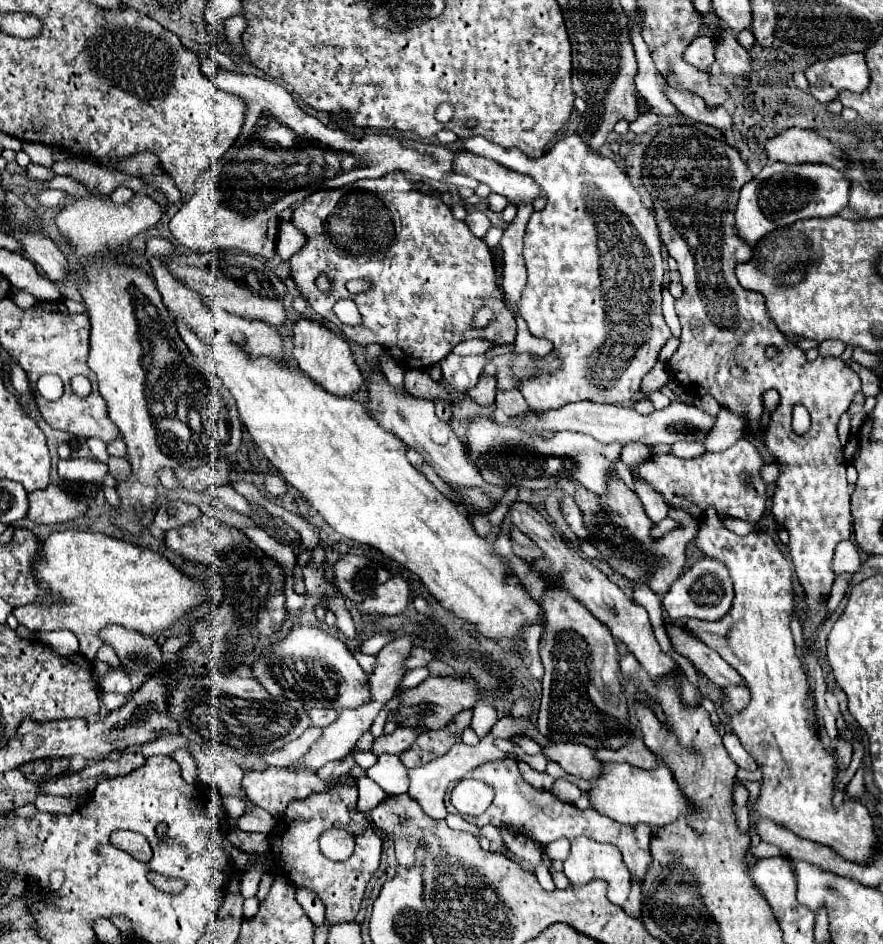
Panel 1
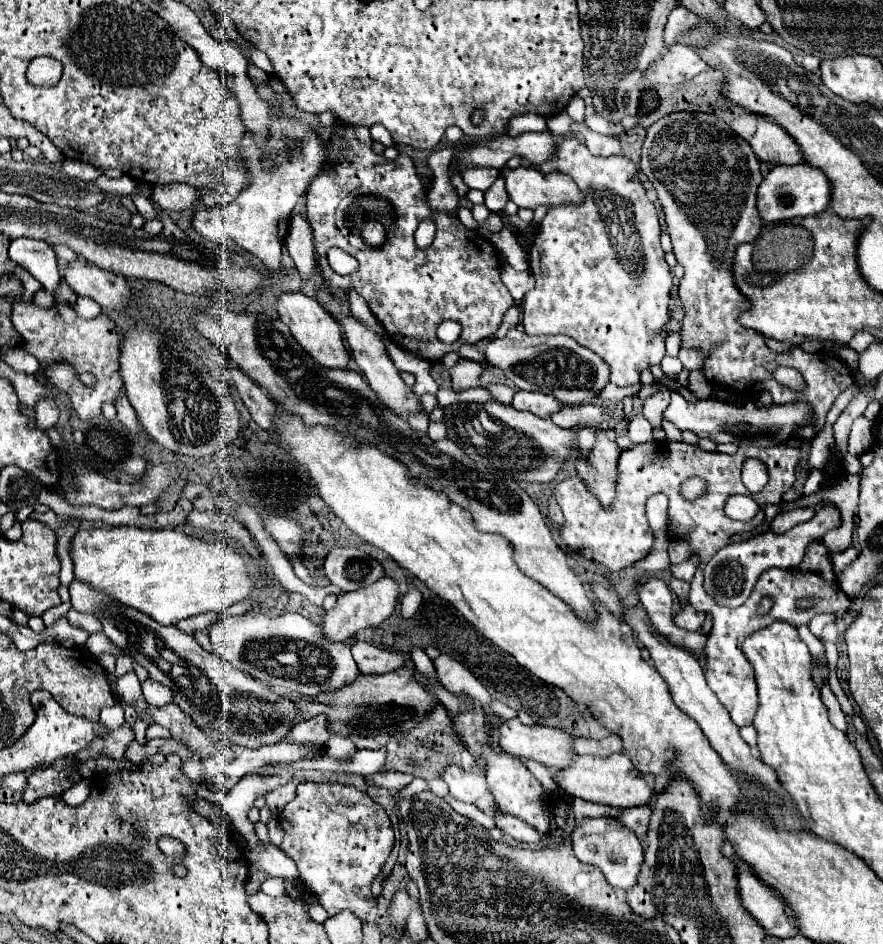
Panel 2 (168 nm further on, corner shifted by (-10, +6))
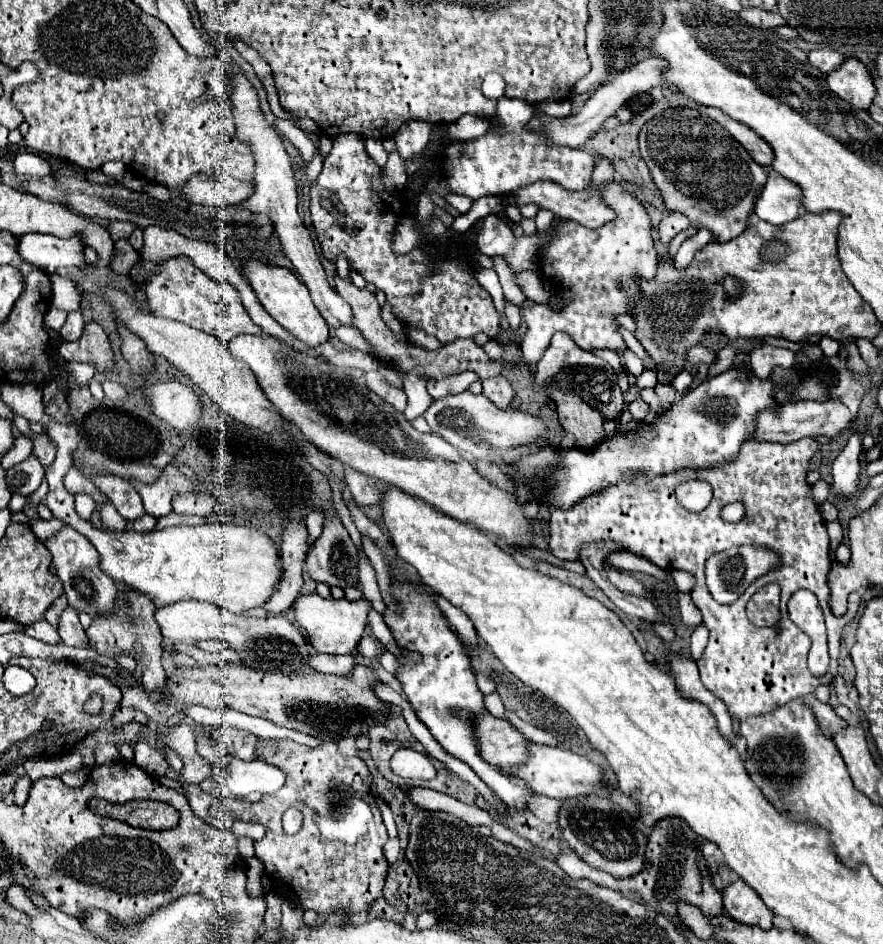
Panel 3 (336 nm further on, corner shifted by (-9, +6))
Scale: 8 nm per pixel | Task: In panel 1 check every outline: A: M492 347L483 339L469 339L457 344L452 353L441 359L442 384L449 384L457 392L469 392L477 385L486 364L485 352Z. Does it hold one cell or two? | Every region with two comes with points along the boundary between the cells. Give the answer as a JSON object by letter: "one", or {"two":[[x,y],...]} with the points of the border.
{"A":{"two":[[452,353],[458,355],[483,355]]}}

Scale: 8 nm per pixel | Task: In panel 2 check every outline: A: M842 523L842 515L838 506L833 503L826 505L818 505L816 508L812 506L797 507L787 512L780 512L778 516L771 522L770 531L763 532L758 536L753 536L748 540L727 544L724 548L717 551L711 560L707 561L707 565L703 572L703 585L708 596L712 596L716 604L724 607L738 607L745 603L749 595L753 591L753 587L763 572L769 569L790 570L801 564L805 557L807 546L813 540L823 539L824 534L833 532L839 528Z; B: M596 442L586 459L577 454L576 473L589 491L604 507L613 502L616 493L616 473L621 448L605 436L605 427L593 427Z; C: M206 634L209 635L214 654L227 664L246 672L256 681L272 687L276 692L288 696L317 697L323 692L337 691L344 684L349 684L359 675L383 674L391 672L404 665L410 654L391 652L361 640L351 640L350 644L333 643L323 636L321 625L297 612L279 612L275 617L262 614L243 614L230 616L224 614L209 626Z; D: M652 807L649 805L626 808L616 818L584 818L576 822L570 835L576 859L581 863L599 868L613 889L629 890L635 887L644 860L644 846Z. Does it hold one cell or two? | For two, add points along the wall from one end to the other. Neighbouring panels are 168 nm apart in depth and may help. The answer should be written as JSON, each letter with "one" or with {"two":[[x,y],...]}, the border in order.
{"A":{"two":[[815,508],[814,514],[808,520],[795,524],[781,533],[770,531]]},"B":"one","C":{"two":[[349,644],[350,654],[357,664],[360,674]]},"D":{"two":[[617,820],[628,827],[642,842]]}}

